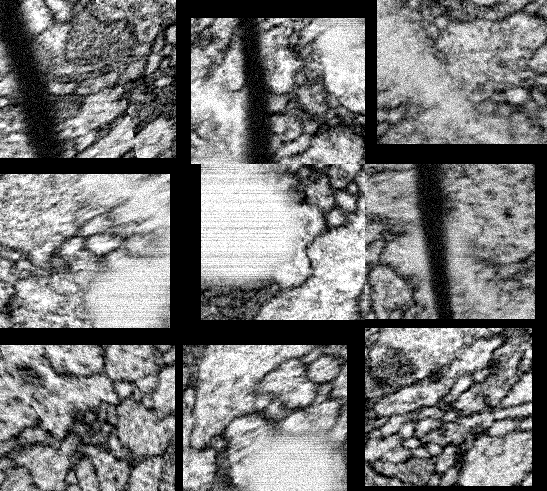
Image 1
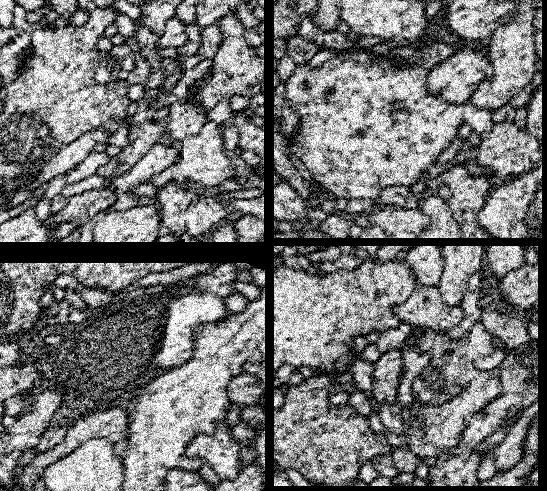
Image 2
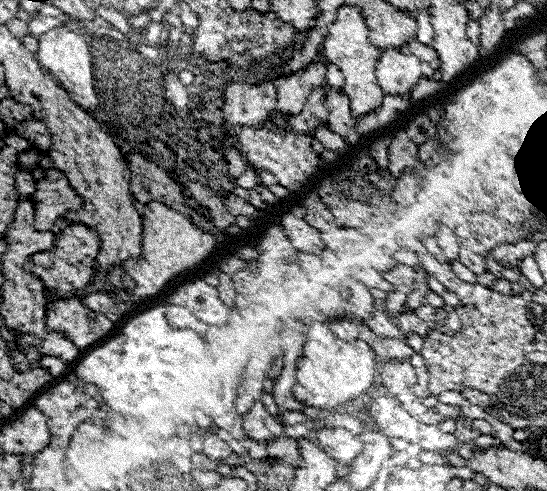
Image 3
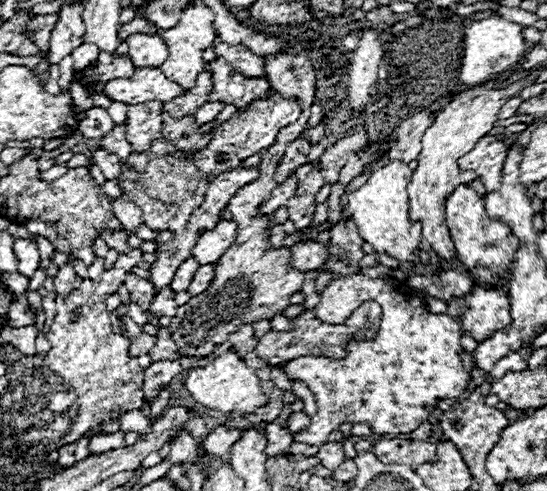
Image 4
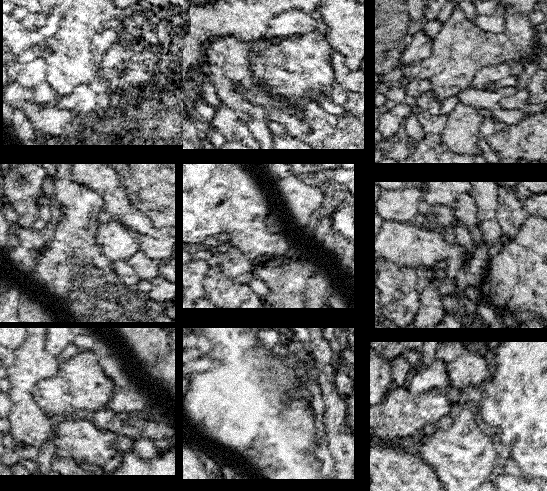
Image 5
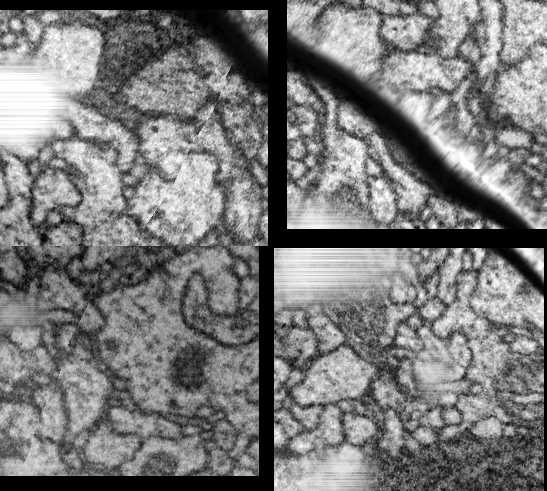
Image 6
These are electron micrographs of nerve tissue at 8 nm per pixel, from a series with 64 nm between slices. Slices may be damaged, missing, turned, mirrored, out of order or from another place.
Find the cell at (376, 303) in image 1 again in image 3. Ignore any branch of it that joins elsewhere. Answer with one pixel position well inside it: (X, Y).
(378, 448)

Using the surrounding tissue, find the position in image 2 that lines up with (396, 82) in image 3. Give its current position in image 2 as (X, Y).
(423, 275)

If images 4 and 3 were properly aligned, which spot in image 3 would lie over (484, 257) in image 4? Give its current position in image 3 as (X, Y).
(61, 276)

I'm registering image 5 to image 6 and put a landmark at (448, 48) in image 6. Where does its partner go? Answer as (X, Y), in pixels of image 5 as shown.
(446, 223)

